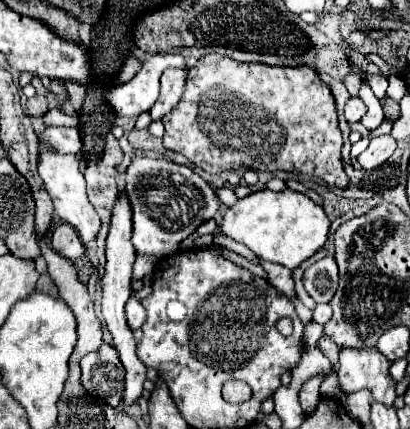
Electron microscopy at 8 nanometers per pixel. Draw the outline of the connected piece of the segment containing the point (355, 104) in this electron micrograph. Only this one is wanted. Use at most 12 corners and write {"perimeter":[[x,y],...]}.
{"perimeter":[[350,98],[344,110],[348,122],[360,122],[366,106],[360,98]]}

